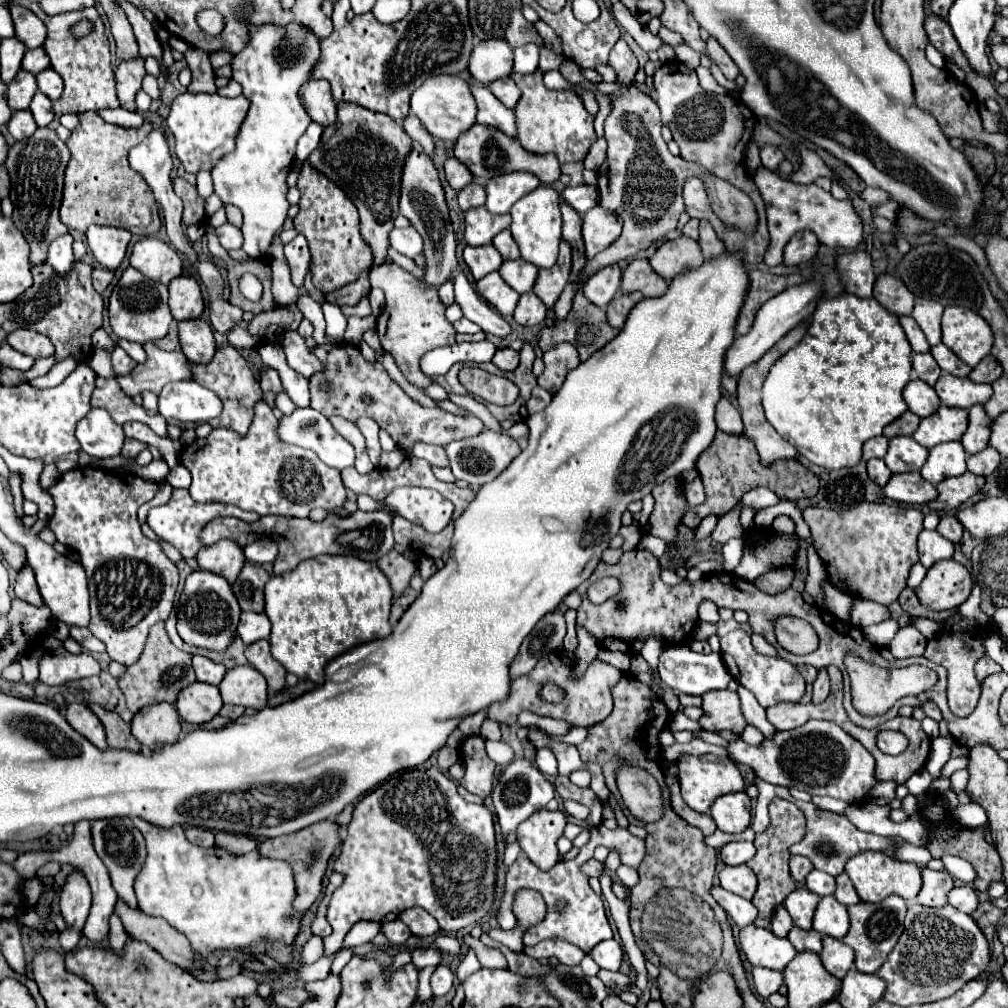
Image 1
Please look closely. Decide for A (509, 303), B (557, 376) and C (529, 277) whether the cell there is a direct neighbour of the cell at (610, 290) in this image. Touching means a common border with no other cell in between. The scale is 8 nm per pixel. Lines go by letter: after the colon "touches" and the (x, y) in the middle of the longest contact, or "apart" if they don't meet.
A: apart
B: apart
C: apart

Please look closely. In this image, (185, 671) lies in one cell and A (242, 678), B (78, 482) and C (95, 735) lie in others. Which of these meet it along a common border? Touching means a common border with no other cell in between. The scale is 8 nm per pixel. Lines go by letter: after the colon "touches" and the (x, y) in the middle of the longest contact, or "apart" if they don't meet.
A: apart
B: touches (145, 642)
C: apart

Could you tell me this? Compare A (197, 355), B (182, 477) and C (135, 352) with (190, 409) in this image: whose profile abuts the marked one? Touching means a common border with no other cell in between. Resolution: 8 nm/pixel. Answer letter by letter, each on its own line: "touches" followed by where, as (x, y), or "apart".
A: apart
B: apart
C: apart

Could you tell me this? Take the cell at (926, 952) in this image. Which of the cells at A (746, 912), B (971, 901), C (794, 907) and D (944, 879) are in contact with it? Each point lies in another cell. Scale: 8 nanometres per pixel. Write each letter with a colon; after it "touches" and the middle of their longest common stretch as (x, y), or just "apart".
A: apart
B: touches (959, 910)
C: apart
D: touches (930, 906)

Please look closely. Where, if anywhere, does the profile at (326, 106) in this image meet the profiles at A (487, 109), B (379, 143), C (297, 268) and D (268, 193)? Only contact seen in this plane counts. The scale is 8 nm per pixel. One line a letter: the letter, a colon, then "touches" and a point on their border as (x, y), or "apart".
A: apart
B: touches (336, 117)
C: apart
D: touches (301, 100)

